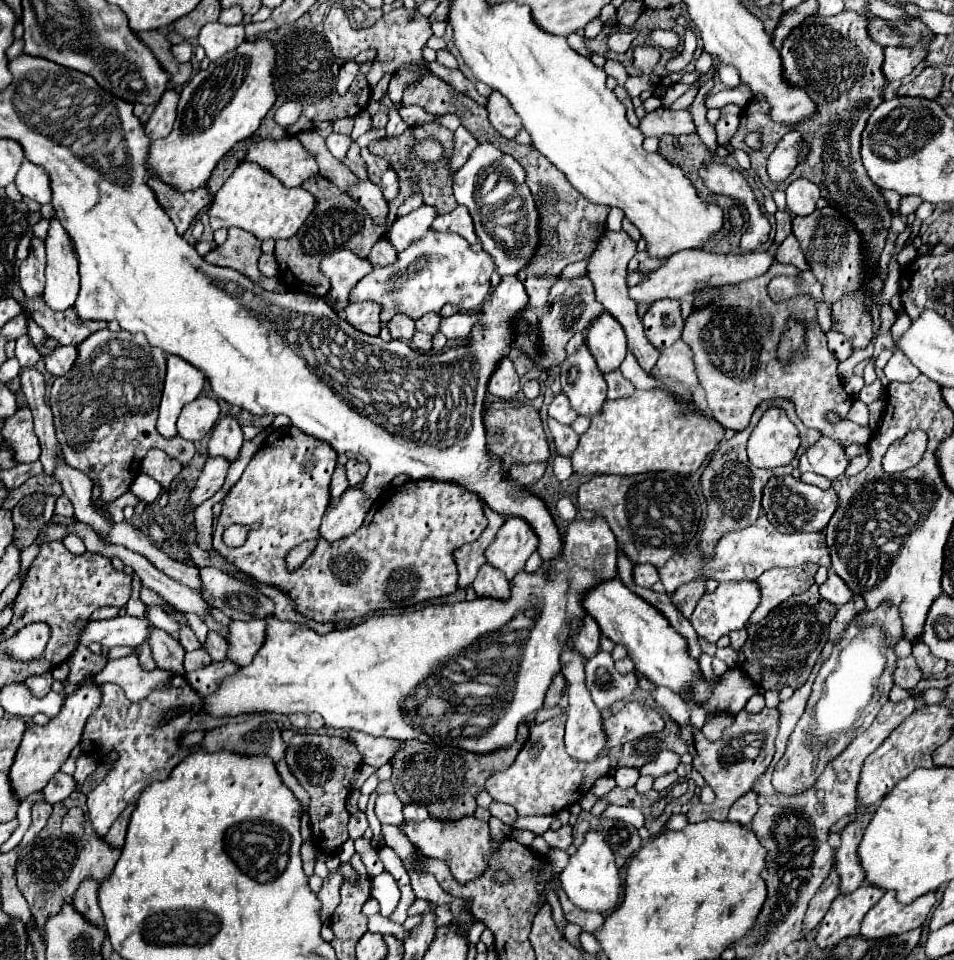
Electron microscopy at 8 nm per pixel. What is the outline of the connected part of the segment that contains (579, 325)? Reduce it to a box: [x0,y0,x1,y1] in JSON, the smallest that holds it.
[539,276,603,370]

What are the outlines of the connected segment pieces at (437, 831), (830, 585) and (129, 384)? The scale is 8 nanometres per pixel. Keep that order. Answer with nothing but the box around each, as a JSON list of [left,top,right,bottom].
[[405,816,499,880],[819,570,853,606],[49,330,195,522]]

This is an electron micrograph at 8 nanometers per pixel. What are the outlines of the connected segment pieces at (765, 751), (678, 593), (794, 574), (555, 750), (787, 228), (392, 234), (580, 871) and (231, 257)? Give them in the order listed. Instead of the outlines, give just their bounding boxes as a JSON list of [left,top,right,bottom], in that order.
[[681,708,779,822],[673,578,705,618],[749,566,817,622],[485,716,609,816],[775,212,791,244],[389,206,437,250],[561,832,623,914],[205,228,283,292]]

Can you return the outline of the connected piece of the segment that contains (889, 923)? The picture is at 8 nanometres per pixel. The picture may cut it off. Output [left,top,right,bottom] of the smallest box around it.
[861,890,935,938]

